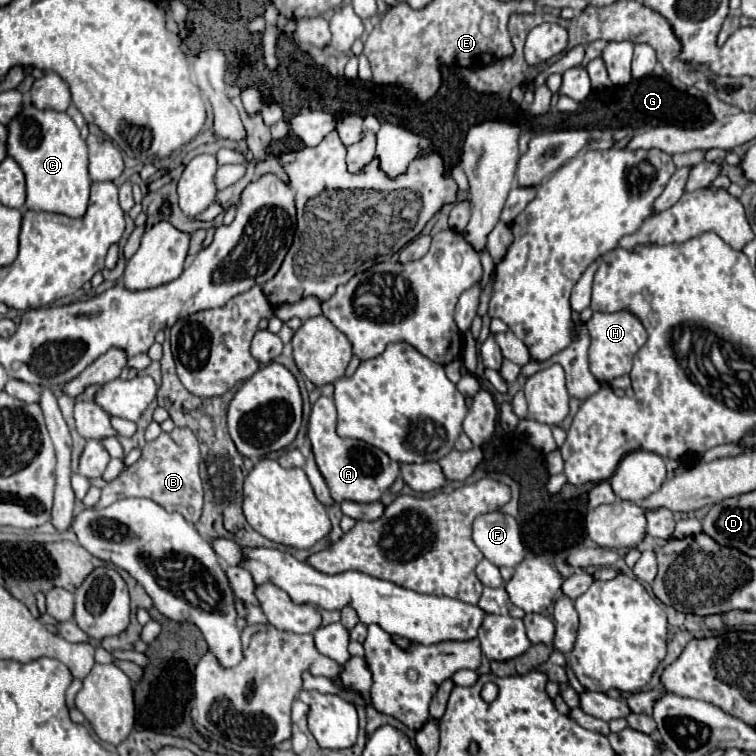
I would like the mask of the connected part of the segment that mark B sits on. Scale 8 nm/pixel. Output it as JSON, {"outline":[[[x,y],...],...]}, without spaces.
{"outline":[[[175,427],[171,433],[161,433],[141,449],[141,457],[131,467],[101,489],[99,509],[117,501],[117,497],[149,497],[165,511],[179,511],[189,523],[195,523],[203,509],[203,483],[199,477],[199,443],[191,429]]]}

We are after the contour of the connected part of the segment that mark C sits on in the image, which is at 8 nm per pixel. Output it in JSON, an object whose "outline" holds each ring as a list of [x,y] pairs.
{"outline":[[[25,99],[19,115],[7,123],[7,133],[7,153],[19,163],[27,181],[25,207],[71,217],[83,215],[91,179],[87,173],[87,145],[73,119],[55,109],[37,109]]]}

